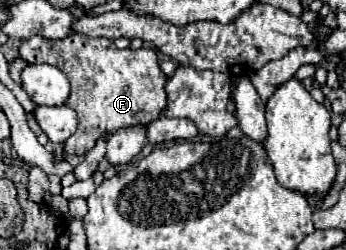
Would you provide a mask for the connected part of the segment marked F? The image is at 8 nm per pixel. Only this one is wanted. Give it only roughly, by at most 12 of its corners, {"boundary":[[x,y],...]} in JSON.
{"boundary":[[70,34],[22,42],[70,80],[64,154],[166,110],[154,50]]}

